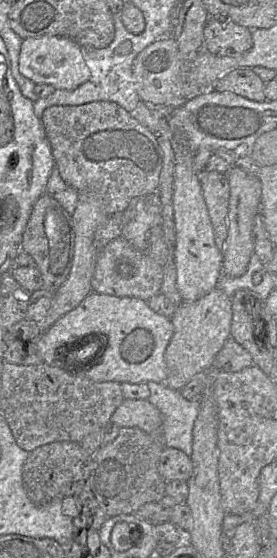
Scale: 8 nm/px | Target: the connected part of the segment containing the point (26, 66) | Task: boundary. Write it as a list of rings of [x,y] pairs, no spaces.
[[[56,35],[23,39],[19,56],[19,71],[35,84],[51,85],[55,90],[74,90],[90,77],[81,46],[70,38]]]

